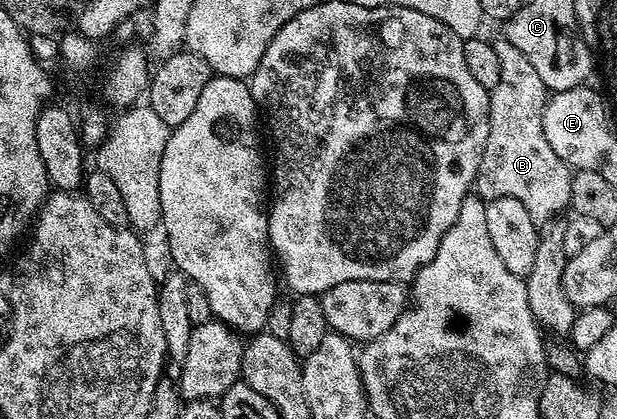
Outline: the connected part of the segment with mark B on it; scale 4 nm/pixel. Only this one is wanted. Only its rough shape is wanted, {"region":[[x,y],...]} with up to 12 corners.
{"region":[[493,40],[500,82],[478,166],[490,199],[545,225],[570,202],[571,167],[544,137],[548,92]]}

